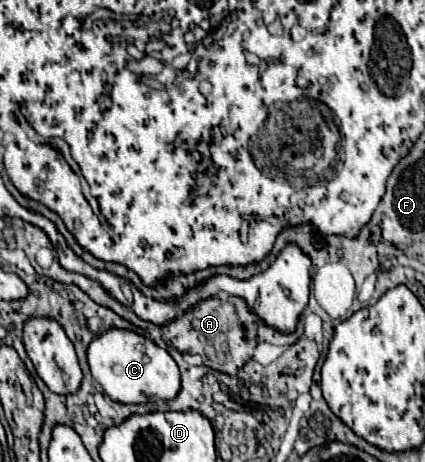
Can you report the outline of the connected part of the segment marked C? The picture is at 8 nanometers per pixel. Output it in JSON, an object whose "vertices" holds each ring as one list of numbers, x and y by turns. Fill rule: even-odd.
{"vertices":[[108,330,96,336,88,346,88,364,104,394,120,404,174,400,180,392,180,370,172,356,152,340,130,330]]}

